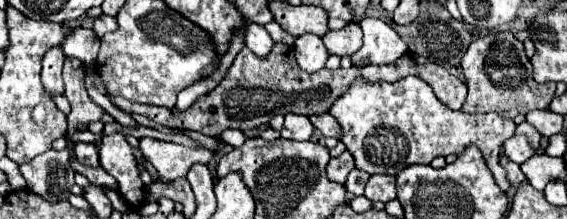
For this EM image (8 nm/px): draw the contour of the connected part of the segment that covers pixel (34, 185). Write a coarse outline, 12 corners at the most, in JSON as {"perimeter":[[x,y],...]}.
{"perimeter":[[69,149],[19,167],[27,191],[49,203],[69,199]]}

